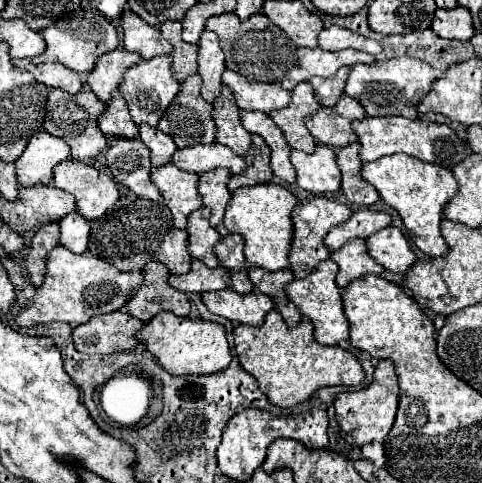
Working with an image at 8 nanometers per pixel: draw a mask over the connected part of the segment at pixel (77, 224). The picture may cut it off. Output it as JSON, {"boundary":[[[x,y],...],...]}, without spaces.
{"boundary":[[[77,212],[59,220],[59,244],[75,254],[83,254],[89,242],[89,222]]]}

